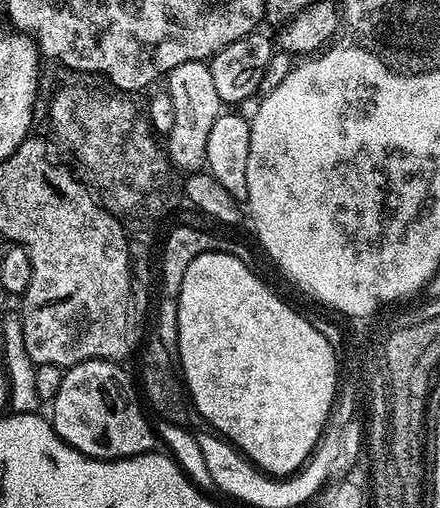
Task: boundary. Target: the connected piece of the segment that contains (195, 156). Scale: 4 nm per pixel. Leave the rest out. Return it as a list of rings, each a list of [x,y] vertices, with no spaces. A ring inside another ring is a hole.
[[[202,60],[182,62],[182,66],[174,66],[174,70],[168,72],[166,83],[166,94],[174,102],[174,126],[166,143],[168,163],[173,169],[181,168],[184,174],[201,171],[205,167],[206,138],[210,138],[214,122],[222,115],[222,105],[214,91],[210,70]]]

